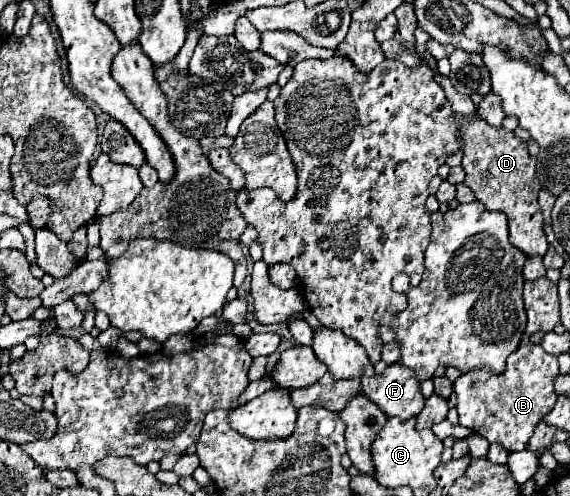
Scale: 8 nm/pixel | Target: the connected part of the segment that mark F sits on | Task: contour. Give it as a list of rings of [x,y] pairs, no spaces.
[[[401,363],[389,365],[383,373],[373,375],[373,377],[363,377],[363,391],[365,397],[369,397],[389,419],[399,417],[399,419],[409,419],[415,417],[425,403],[425,397],[421,393],[421,383],[415,379],[415,373],[409,367],[403,367]]]

